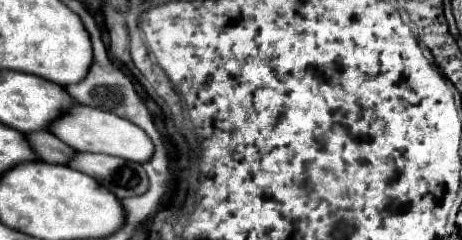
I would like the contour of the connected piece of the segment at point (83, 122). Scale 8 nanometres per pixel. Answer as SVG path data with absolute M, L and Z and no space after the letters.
M79 105L77 109L71 109L71 113L55 121L51 133L81 153L103 153L103 155L123 157L135 163L145 163L155 155L155 145L151 137L147 137L147 133L143 133L143 129L139 129L135 123L117 117L115 113L99 111L87 105Z

